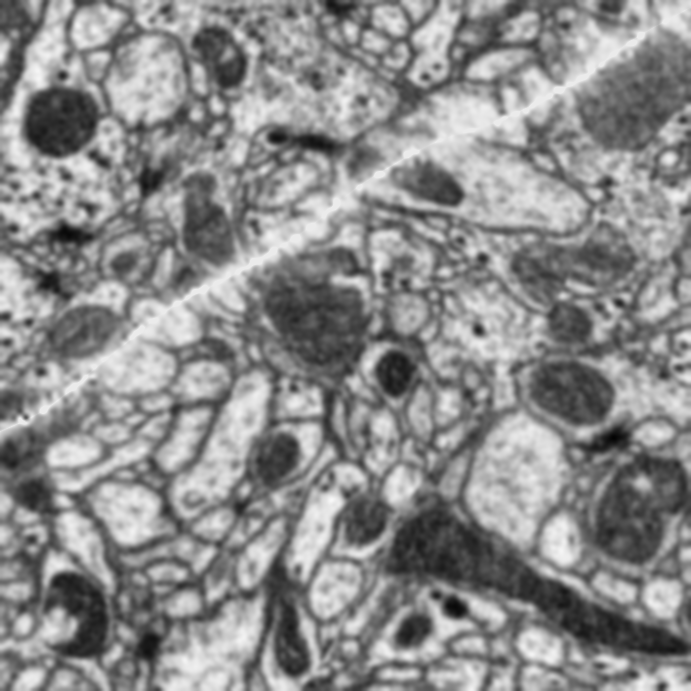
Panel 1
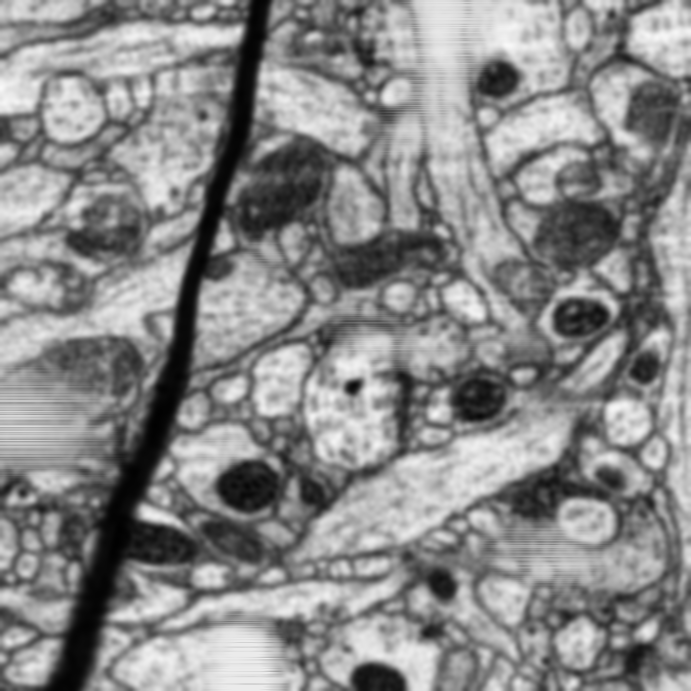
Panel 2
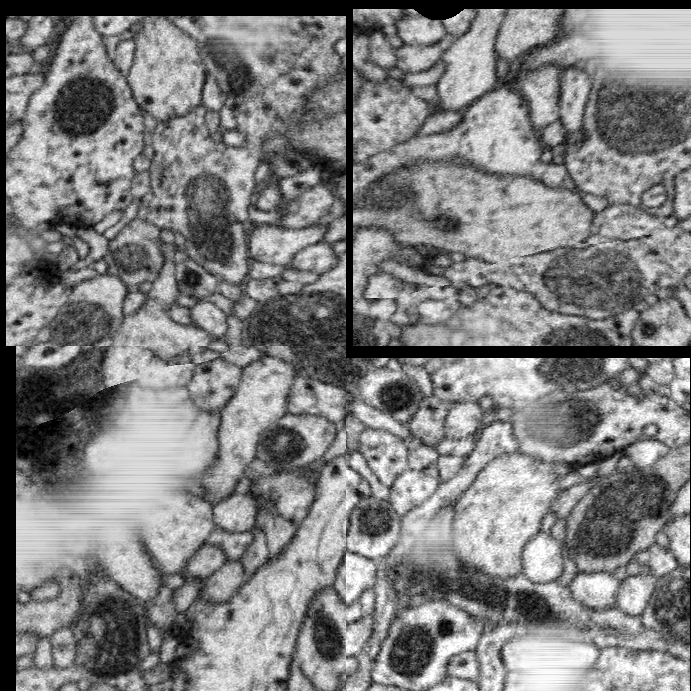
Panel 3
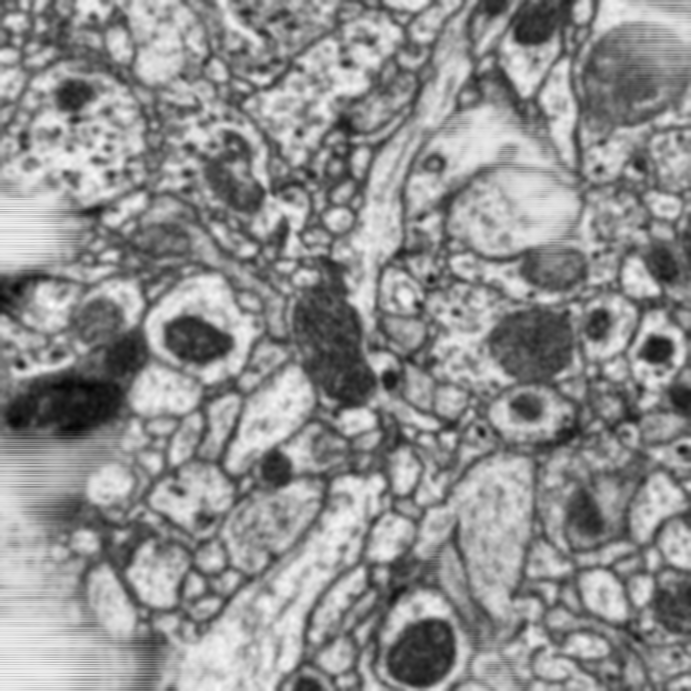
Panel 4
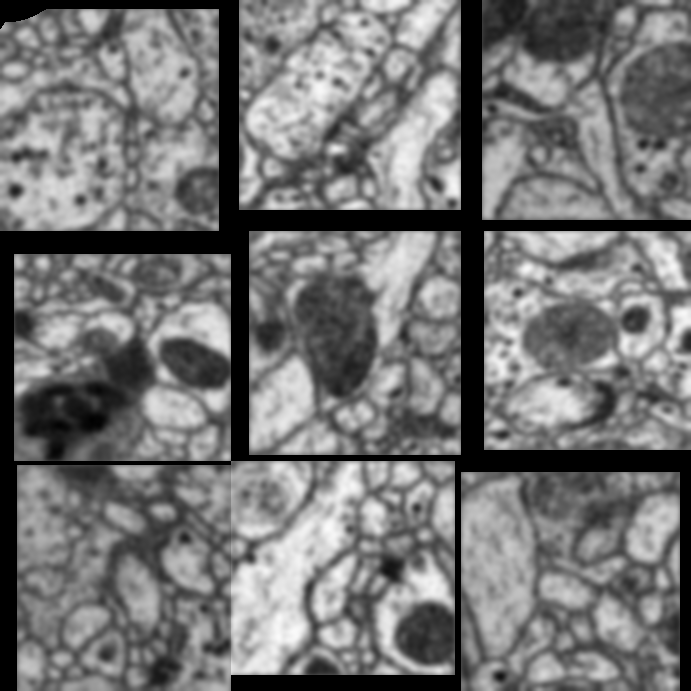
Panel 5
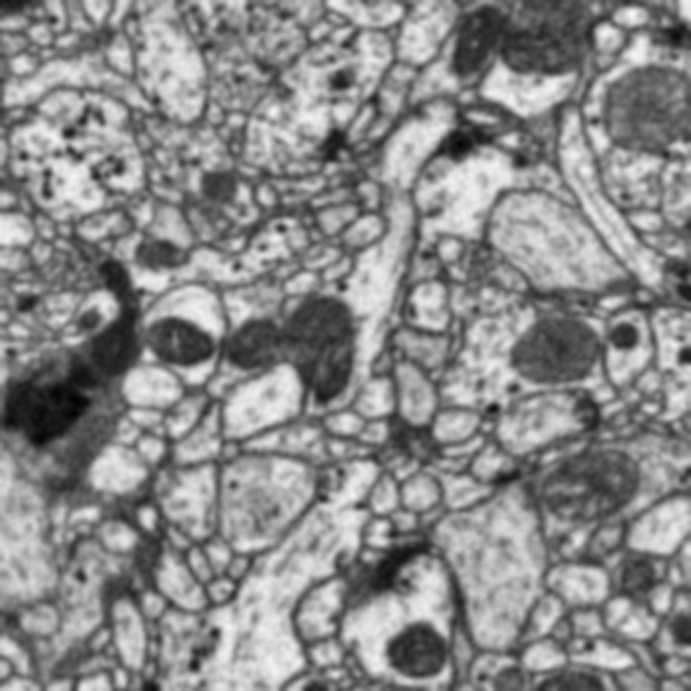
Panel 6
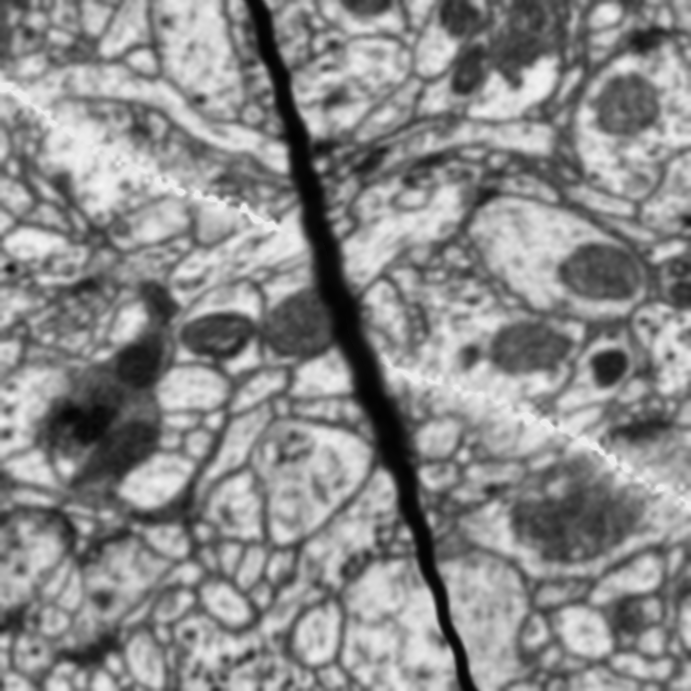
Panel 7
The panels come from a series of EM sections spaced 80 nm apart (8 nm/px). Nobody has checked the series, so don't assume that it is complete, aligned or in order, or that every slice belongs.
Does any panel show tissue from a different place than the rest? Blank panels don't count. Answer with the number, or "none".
2

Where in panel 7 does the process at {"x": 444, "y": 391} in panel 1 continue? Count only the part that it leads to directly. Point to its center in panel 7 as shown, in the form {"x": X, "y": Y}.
{"x": 439, "y": 439}

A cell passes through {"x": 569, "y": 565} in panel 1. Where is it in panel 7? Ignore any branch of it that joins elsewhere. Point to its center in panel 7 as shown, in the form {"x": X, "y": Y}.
{"x": 582, "y": 631}

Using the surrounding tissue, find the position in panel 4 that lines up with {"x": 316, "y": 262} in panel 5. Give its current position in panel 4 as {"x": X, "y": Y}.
{"x": 315, "y": 279}

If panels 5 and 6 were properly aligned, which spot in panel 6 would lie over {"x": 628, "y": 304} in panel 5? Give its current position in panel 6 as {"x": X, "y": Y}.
{"x": 614, "y": 317}

